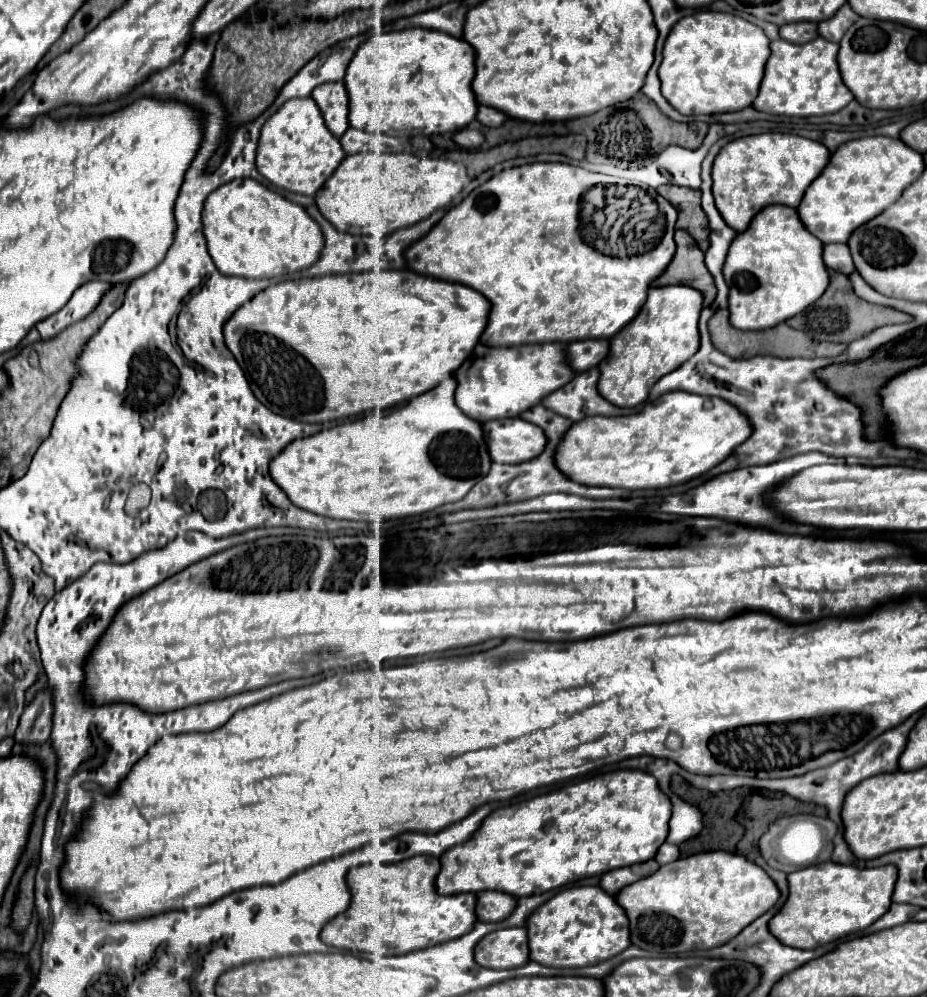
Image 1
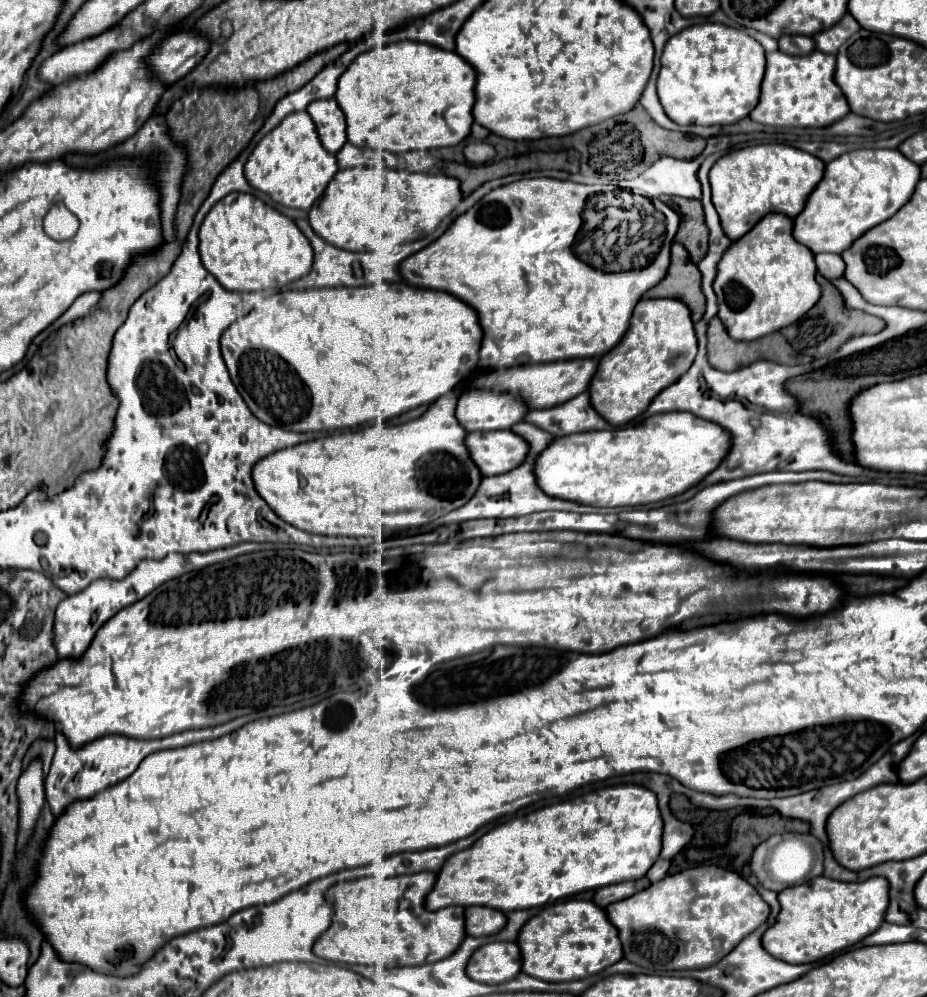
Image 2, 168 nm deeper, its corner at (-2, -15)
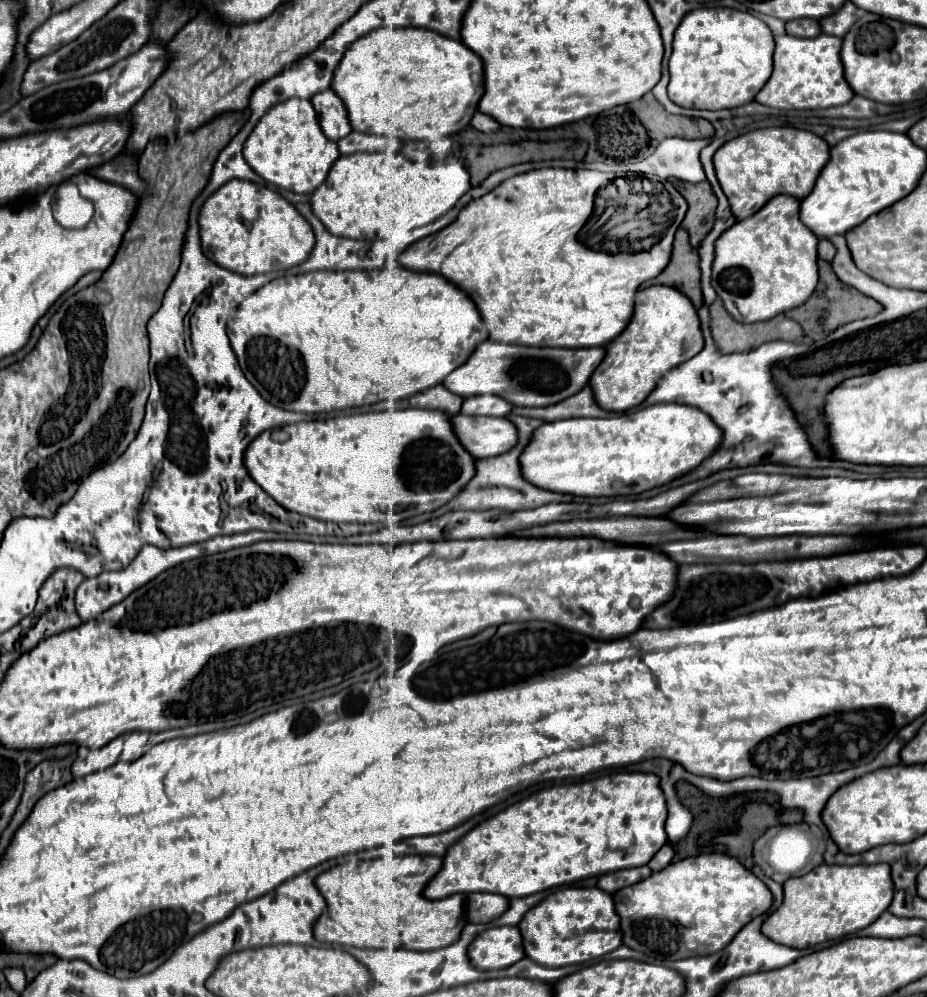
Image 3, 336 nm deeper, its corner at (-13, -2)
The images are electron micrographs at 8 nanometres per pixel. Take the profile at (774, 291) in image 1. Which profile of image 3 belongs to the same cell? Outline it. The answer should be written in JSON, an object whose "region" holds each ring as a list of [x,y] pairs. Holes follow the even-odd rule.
{"region":[[[780,195],[776,199],[770,199],[760,213],[748,217],[746,221],[738,221],[736,227],[730,227],[728,233],[716,241],[716,259],[712,265],[712,281],[718,297],[724,301],[726,311],[736,321],[756,323],[800,307],[812,295],[818,283],[816,247],[818,237],[800,221],[800,201],[796,197]]]}

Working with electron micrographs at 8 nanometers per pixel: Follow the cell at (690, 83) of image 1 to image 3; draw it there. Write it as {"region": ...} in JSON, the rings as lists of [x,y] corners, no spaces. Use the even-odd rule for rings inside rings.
{"region":[[[726,7],[690,11],[674,33],[668,97],[680,107],[732,109],[754,101],[772,73],[774,37],[758,17]]]}

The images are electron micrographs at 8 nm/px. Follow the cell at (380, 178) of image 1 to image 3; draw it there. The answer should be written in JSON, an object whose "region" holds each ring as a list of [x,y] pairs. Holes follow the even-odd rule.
{"region":[[[352,153],[340,155],[330,169],[328,179],[312,193],[314,215],[340,237],[352,239],[386,239],[392,235],[392,219],[396,219],[396,207],[404,207],[404,219],[436,219],[436,215],[448,213],[456,201],[470,189],[470,177],[460,163],[426,163],[410,161],[402,153]]]}

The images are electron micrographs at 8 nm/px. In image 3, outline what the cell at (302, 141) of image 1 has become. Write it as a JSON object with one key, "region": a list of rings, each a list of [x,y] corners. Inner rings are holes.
{"region":[[[310,99],[278,103],[260,119],[258,127],[244,143],[244,159],[264,181],[304,195],[314,193],[326,181],[330,167],[338,157],[338,145],[322,133]]]}

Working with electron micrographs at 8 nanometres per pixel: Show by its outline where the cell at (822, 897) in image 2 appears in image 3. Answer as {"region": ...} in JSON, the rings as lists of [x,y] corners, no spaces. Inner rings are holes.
{"region":[[[886,863],[878,865],[826,865],[812,869],[802,877],[790,877],[784,883],[782,905],[764,921],[768,939],[806,949],[824,941],[836,941],[874,923],[892,903],[892,877]]]}

